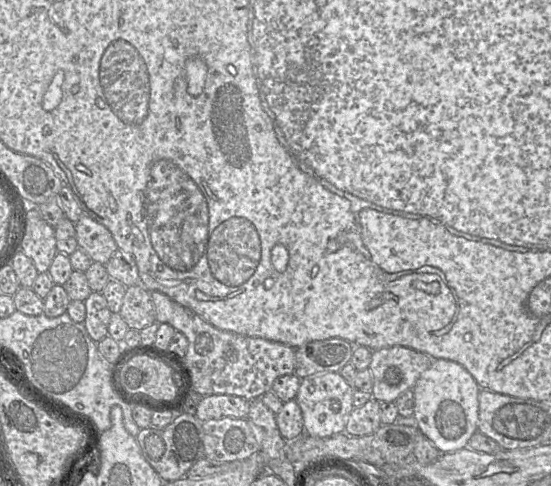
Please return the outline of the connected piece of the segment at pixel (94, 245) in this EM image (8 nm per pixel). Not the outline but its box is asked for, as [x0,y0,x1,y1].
[75,216,118,264]

